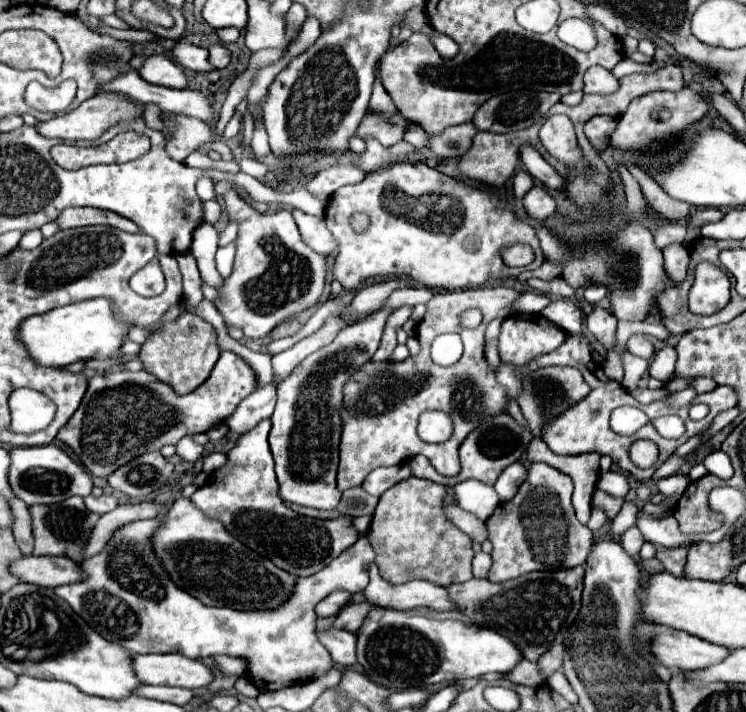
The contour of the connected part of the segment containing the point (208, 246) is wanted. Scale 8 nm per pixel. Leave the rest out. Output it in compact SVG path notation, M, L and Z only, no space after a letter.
M202 222L194 232L190 252L194 254L194 258L198 262L198 270L200 270L202 280L206 284L214 286L214 288L218 288L220 282L222 282L222 278L220 278L220 274L216 272L216 266L214 266L216 250L218 250L218 232L212 224Z

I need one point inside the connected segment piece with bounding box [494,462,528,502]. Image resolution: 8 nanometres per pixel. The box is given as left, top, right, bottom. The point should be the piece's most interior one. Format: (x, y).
(510, 480)

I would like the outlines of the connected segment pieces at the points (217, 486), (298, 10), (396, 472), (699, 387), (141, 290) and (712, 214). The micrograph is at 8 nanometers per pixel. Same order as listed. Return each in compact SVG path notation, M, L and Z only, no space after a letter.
M264 418L254 430L240 436L236 446L226 454L228 462L218 468L208 482L192 494L190 500L204 514L220 520L224 528L248 548L270 558L278 568L292 576L310 576L328 566L328 562L332 562L342 550L352 546L358 538L358 530L352 524L352 516L314 520L296 514L280 500L274 460L268 448L268 432L270 418Z
M292 4L286 14L286 20L288 22L286 34L288 34L288 36L296 35L300 31L306 17L306 8L304 8L302 4Z
M406 464L400 466L392 466L392 468L376 468L364 482L362 488L372 494L372 496L380 496L384 490L388 490L390 486L406 480L410 476L410 470Z
M694 376L694 378L686 378L690 382L690 388L696 390L696 394L704 394L704 392L712 392L718 384L712 378L706 376Z
M148 264L130 278L130 286L140 296L158 296L164 292L164 274L160 264Z
M704 208L704 210L698 210L694 214L688 216L688 222L694 222L696 226L704 226L704 224L710 224L710 222L718 222L724 218L724 212L718 210L718 208Z

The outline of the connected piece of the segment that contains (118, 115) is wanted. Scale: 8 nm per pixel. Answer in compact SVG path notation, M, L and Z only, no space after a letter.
M100 92L92 98L88 98L86 102L82 102L78 108L66 112L66 114L58 114L52 120L46 122L38 122L36 130L46 136L46 138L60 138L60 140L94 140L98 138L108 126L120 122L120 120L128 120L128 118L136 118L142 116L144 106L136 106L132 100L120 96L120 94L110 94L110 92Z

